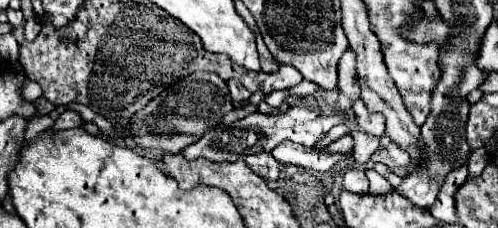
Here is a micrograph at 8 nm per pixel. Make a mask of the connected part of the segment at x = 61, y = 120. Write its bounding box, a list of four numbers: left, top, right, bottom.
[54,108,84,130]

